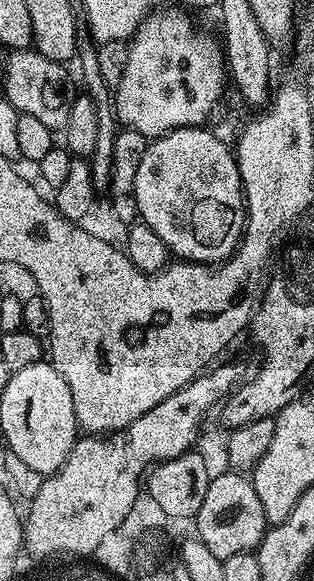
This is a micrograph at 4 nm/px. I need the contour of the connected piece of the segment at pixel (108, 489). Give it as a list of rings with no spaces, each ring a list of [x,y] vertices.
[[[215,364],[209,371],[195,377],[183,389],[168,395],[164,403],[156,403],[152,411],[144,411],[144,415],[140,415],[136,423],[124,427],[120,432],[79,436],[68,459],[64,459],[61,467],[43,480],[36,495],[28,501],[30,511],[24,515],[25,548],[38,559],[53,559],[57,553],[71,553],[74,557],[87,558],[94,554],[103,538],[111,534],[113,528],[128,521],[128,515],[138,501],[138,489],[140,493],[151,466],[159,461],[176,459],[197,446],[194,444],[198,441],[202,420],[209,415],[210,409],[216,408],[233,391],[234,384],[242,377],[240,366],[222,364]]]

